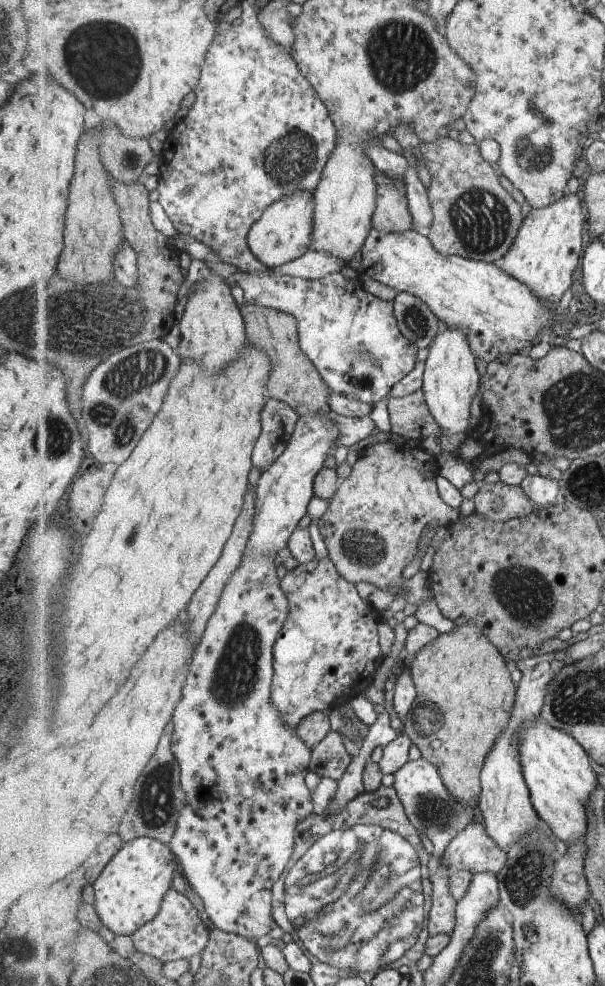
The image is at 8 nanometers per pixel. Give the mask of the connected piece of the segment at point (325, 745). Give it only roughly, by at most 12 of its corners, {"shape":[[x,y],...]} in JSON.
{"shape":[[337,731],[312,748],[310,770],[339,782],[353,757]]}

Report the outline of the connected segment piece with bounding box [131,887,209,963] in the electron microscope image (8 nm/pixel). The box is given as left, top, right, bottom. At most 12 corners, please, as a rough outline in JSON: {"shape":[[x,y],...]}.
{"shape":[[173,887],[131,939],[164,963],[201,956],[209,932]]}

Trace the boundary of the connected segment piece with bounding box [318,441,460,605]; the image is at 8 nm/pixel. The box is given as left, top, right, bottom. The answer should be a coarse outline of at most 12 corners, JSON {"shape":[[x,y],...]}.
{"shape":[[359,453],[318,522],[343,578],[408,604],[425,526],[460,518],[436,457]]}

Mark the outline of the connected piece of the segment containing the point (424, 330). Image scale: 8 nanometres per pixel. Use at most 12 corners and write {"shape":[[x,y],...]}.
{"shape":[[417,295],[394,300],[401,332],[418,348],[439,334],[439,318]]}

